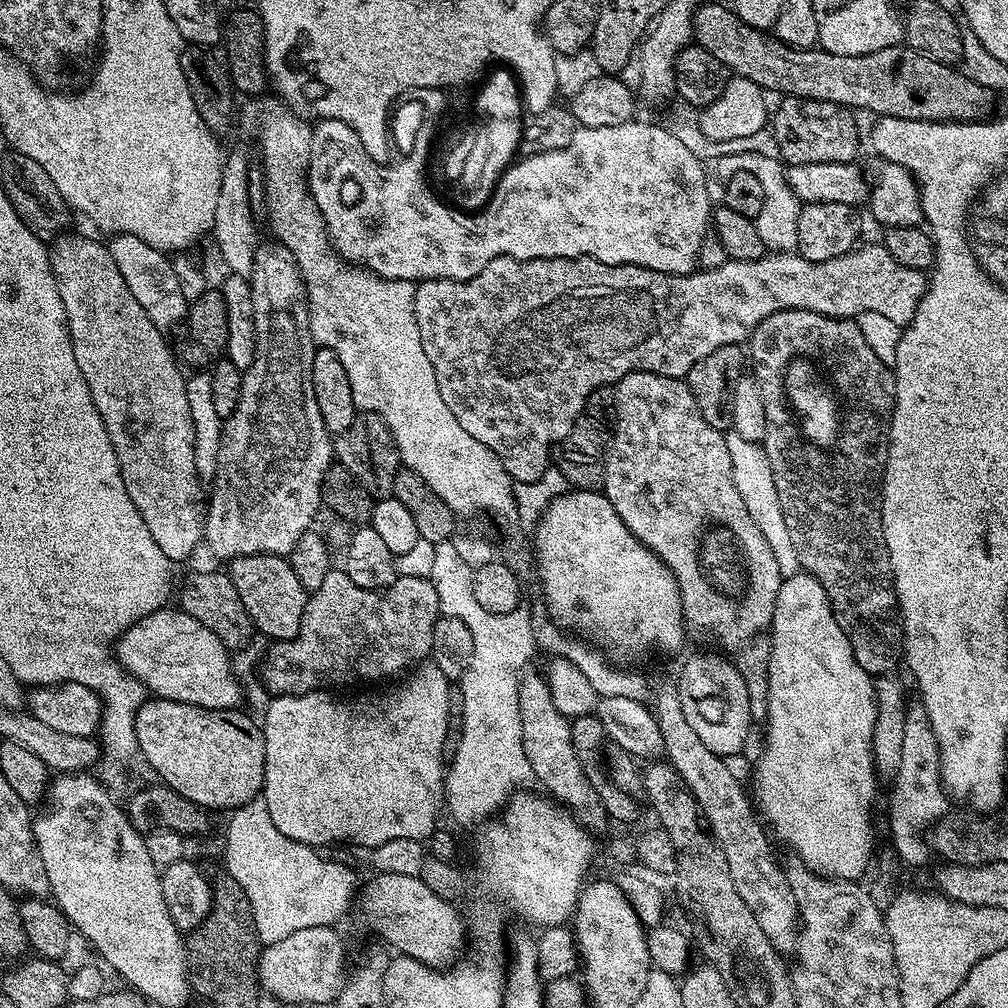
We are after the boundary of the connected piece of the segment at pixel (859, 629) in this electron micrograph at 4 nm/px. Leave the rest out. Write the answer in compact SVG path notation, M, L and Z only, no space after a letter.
M787 308L778 314L770 314L762 322L758 322L758 326L753 330L750 337L750 345L752 344L752 352L750 348L750 360L756 363L754 375L761 384L771 386L771 384L779 385L782 380L782 373L787 369L788 365L797 358L807 358L815 362L823 371L828 371L827 379L830 381L831 387L834 389L835 395L838 397L839 407L842 409L842 419L839 426L839 435L835 443L827 448L819 444L813 444L807 439L797 421L795 419L788 420L788 412L790 416L790 408L787 403L776 392L769 391L767 393L764 405L766 406L766 434L763 438L764 453L766 458L770 458L770 470L774 478L774 486L778 494L778 502L782 510L782 518L786 522L786 530L790 530L790 542L794 546L794 550L800 559L800 567L803 571L810 573L814 578L818 578L818 582L822 582L822 590L826 590L828 601L832 607L832 611L836 614L838 626L842 626L842 630L846 634L846 638L850 642L850 646L854 650L854 658L858 658L858 666L862 666L862 670L866 670L868 675L873 678L887 676L895 673L896 663L899 665L902 660L904 650L904 628L900 625L900 614L896 607L896 587L894 586L894 578L892 577L892 567L890 566L890 558L886 550L886 538L884 537L884 527L882 526L882 514L880 513L880 498L884 486L884 467L888 461L888 426L892 418L892 406L894 403L894 389L896 386L896 378L893 369L889 365L882 362L882 358L878 358L878 354L874 354L874 350L870 350L870 346L866 342L866 338L862 338L862 330L856 325L855 319L841 318L839 316L827 316L826 314L818 314L810 310L802 310L801 308Z

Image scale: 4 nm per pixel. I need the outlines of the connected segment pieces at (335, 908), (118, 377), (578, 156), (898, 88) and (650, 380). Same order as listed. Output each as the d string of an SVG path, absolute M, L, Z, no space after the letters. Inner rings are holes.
M270 810L264 812L264 935L260 937L261 945L273 944L274 942L282 942L282 938L286 938L289 934L294 934L298 930L307 930L310 926L336 926L339 920L348 912L348 907L353 907L354 896L352 900L352 891L356 888L356 876L344 864L339 864L336 860L327 860L326 857L320 856L317 849L311 844L297 844L296 841L286 838L286 834L282 834L282 830L278 830L278 826L274 826L274 822L270 822Z
M61 234L51 241L48 257L52 273L58 282L58 294L62 298L62 306L66 310L66 322L74 350L74 362L78 362L78 370L82 370L82 378L86 378L86 386L90 386L90 398L94 398L94 406L106 426L106 434L110 434L114 454L118 454L118 466L122 474L122 482L126 486L126 494L130 494L130 502L134 502L138 514L142 514L142 522L146 522L146 530L150 530L162 554L166 554L166 558L170 558L173 562L180 562L186 559L199 544L202 544L206 515L206 484L198 478L198 470L194 467L194 426L190 422L190 405L186 402L185 373L180 373L180 368L176 365L176 360L172 357L167 342L164 341L165 333L156 328L154 322L150 322L146 310L138 306L138 298L130 294L130 286L126 286L126 278L122 278L122 270L118 270L114 258L110 258L107 243L99 244L98 241L91 240L88 236L68 235Z
M640 118L627 120L622 126L577 127L574 138L566 146L562 146L562 150L550 150L542 154L524 156L505 169L493 190L491 200L483 209L474 213L461 211L451 203L445 202L439 195L435 200L428 200L428 194L432 188L424 192L424 187L429 185L429 181L420 184L420 175L426 172L420 166L420 152L416 152L416 156L412 156L412 168L406 168L400 164L404 169L404 176L412 176L412 172L416 172L416 176L412 176L412 180L408 180L408 184L404 184L404 188L400 188L400 184L396 184L396 192L392 192L392 184L384 184L384 180L396 180L396 176L400 176L400 172L397 172L395 167L392 169L392 176L385 174L385 172L380 172L380 176L376 176L376 172L372 172L372 164L368 164L368 160L360 160L360 164L364 164L364 172L360 172L360 168L356 168L356 152L352 152L353 132L355 130L346 126L346 122L338 122L337 120L322 120L313 127L310 158L308 159L308 178L312 197L324 219L324 230L328 234L332 251L349 265L359 266L373 272L376 276L387 280L411 280L413 282L469 280L477 276L489 262L499 256L509 256L515 260L553 260L554 258L574 258L577 260L579 256L588 256L591 260L598 262L633 264L639 268L669 272L675 276L687 276L697 271L702 238L706 231L706 218L711 217L714 203L712 204L711 198L708 197L708 176L704 173L705 165L698 157L686 150L685 144L675 137L671 127L665 126L663 128L660 124L643 124ZM348 179L352 179L360 187L360 197L353 204L347 204L343 194L340 193Z
M701 2L692 16L692 35L695 43L699 44L702 50L714 54L714 58L718 58L718 62L722 62L728 68L729 73L754 82L769 93L780 92L781 97L801 96L822 102L834 102L844 105L849 110L865 108L868 112L876 112L877 117L893 116L907 120L935 120L937 122L978 120L989 115L988 107L991 106L992 97L994 97L991 88L978 86L978 82L966 78L963 72L953 65L919 56L913 48L903 43L886 46L886 50L874 50L874 54L862 54L861 56L834 54L824 51L819 46L792 48L776 39L775 35L742 22L727 3Z
M631 372L617 380L616 390L616 419L614 429L616 433L611 433L610 447L604 457L604 483L602 491L606 499L618 510L618 518L656 556L657 561L663 567L672 571L672 577L676 579L676 585L682 598L682 610L684 611L684 627L687 635L692 636L700 643L700 646L711 646L716 650L739 650L745 644L749 644L756 636L767 633L772 627L774 618L774 606L778 602L778 590L782 579L778 570L778 558L774 558L774 550L770 542L754 526L754 518L750 518L750 510L746 502L738 494L738 486L734 486L732 477L732 467L730 466L730 450L724 441L725 433L719 428L710 426L706 418L702 418L702 410L698 410L698 402L694 402L694 394L689 390L687 383L683 379L675 376L663 376L653 372Z

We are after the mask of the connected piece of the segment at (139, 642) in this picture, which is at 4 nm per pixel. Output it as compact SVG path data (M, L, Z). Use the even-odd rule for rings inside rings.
M179 606L159 608L154 614L128 628L115 641L114 655L129 676L140 681L147 691L149 688L159 699L193 704L199 708L236 708L239 705L242 684L234 671L230 649L220 641L218 634L214 634L214 630L206 630L202 622L198 622L197 618L191 617Z

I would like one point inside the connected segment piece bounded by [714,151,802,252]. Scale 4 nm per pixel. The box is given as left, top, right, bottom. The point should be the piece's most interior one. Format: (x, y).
(777, 223)

